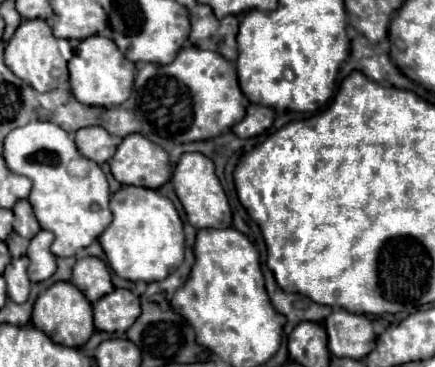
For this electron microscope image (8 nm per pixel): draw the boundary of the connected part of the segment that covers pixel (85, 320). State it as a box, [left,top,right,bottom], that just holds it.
[32,282,94,348]

